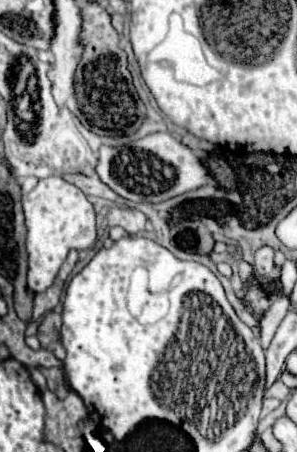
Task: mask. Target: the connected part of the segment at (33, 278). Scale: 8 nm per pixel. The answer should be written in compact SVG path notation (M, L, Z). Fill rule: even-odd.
M49 176L39 180L39 184L31 192L23 194L23 212L29 254L27 284L33 292L43 292L53 284L69 250L87 250L95 244L95 208L77 186L65 182L59 176Z

